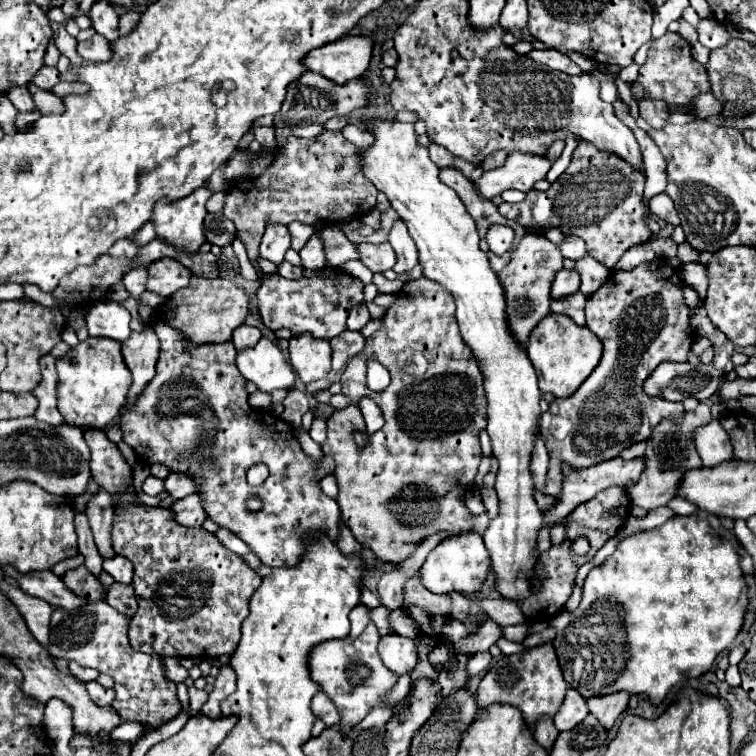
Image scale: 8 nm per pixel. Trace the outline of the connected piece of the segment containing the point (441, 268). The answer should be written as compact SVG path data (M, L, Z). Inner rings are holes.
M374 121L374 125L368 129L376 141L374 147L368 151L362 151L362 171L364 175L376 185L378 191L386 193L390 205L396 209L398 217L408 225L410 237L414 239L420 263L424 265L424 277L438 281L442 287L446 287L456 301L456 319L462 333L462 339L470 345L476 359L480 361L480 369L484 373L484 389L488 399L488 435L492 439L492 455L500 463L500 471L496 477L496 493L500 499L500 513L496 519L490 521L484 543L490 551L490 559L496 571L496 589L502 597L510 597L514 601L522 601L530 595L530 573L536 563L534 547L538 529L542 525L542 511L538 509L534 501L534 483L530 475L530 457L536 441L536 427L540 423L540 389L538 389L538 377L536 371L526 355L526 349L520 347L514 337L508 331L506 323L506 299L504 299L504 287L498 281L498 275L492 271L488 263L488 255L480 251L478 243L478 231L474 225L474 219L468 215L464 203L460 203L460 197L454 189L444 185L438 177L440 169L430 161L428 149L418 147L416 143L416 131L414 125L406 123L390 123L390 121Z

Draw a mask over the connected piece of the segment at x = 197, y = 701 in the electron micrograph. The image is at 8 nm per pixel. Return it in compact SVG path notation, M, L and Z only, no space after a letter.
M194 685L188 687L188 693L190 693L190 705L188 705L188 715L198 715L200 713L200 707L206 703L206 697L208 697L208 691L206 689L196 689Z

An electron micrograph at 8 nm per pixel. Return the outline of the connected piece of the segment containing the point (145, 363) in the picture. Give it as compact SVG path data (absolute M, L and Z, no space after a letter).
M146 327L140 333L132 333L124 343L122 343L122 355L124 355L124 363L132 373L132 387L128 393L128 401L126 401L126 409L132 407L136 403L136 399L142 395L144 387L152 381L154 375L154 365L158 359L158 337L154 333L152 327Z

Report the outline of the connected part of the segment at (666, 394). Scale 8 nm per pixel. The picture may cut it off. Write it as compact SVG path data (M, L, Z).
M704 301L694 308L690 308L690 325L692 331L699 335L704 336L712 343L716 355L714 355L714 361L704 365L690 365L690 363L660 363L656 367L656 371L646 379L644 383L644 391L646 395L654 395L654 397L662 397L666 401L684 401L686 397L696 397L700 401L712 397L716 391L718 391L718 385L720 385L720 379L732 371L732 353L734 353L734 343L730 343L730 339L726 339L724 334L716 329L708 318L707 312L704 308Z

